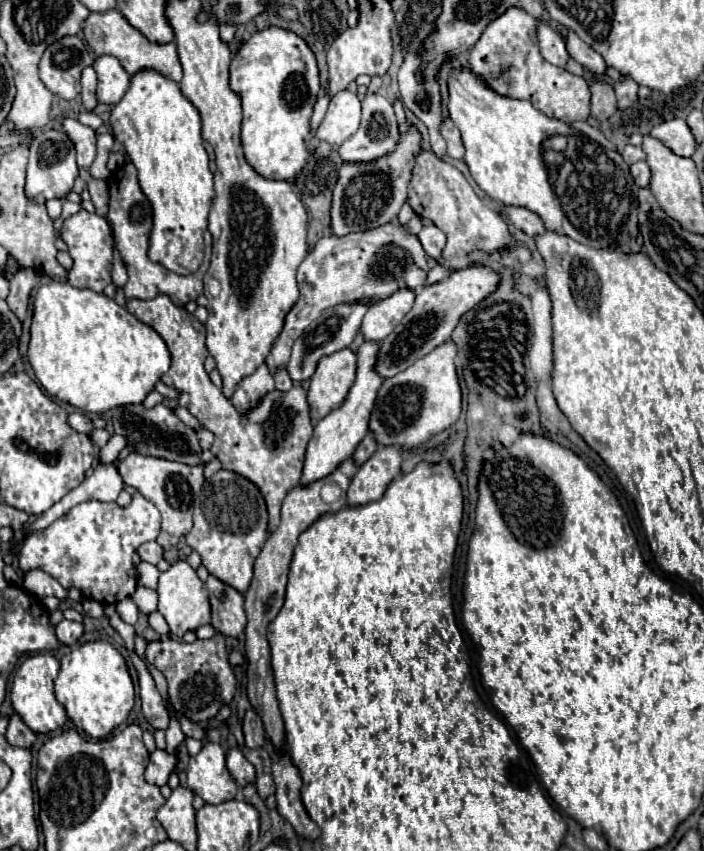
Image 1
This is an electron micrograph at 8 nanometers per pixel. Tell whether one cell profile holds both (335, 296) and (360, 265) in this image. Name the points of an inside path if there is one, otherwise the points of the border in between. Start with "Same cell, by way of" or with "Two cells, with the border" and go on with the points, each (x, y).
Same cell, by way of (346, 283)

